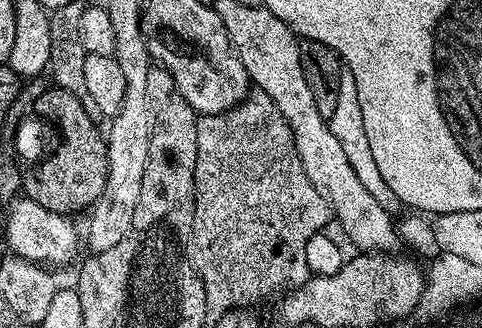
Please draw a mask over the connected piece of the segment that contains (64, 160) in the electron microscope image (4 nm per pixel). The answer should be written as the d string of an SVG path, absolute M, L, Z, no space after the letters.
M89 120L89 127L75 127L75 125L61 125L58 131L60 137L58 149L46 159L36 162L29 171L29 177L24 178L22 190L26 198L37 201L37 205L45 205L45 209L56 211L62 215L74 216L74 211L86 212L95 206L97 200L107 184L107 140L100 124L96 120Z

